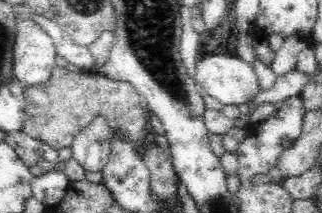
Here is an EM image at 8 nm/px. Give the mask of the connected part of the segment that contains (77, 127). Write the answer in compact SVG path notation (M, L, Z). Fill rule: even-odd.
M55 66L49 80L35 86L25 86L23 96L27 120L22 131L55 151L61 148L71 149L75 136L88 127L97 115L105 117L107 121L107 127L111 131L109 144L115 139L129 141L133 149L142 154L154 135L149 125L150 112L137 89L130 82L114 81L98 72L73 72Z

